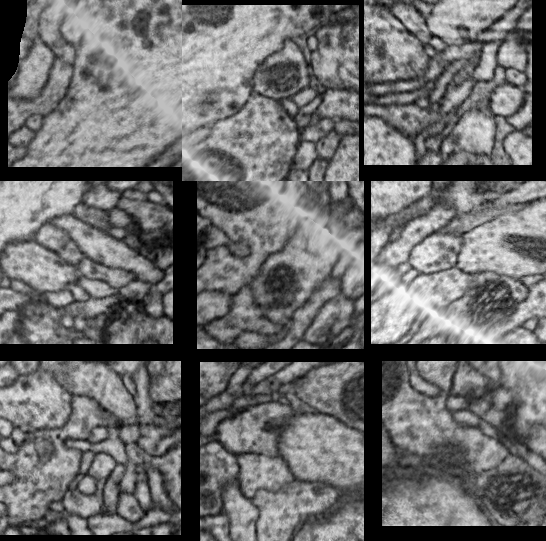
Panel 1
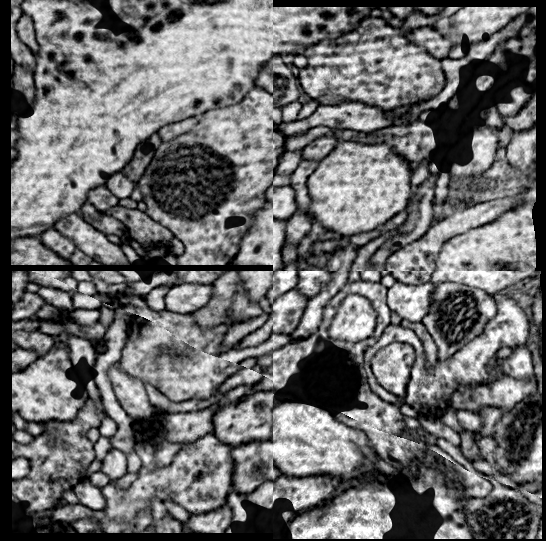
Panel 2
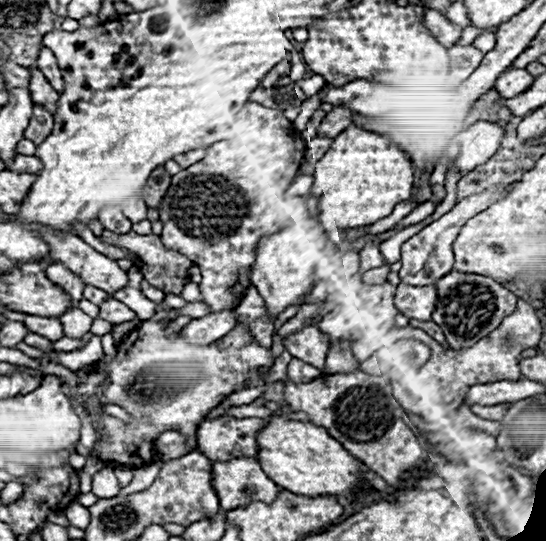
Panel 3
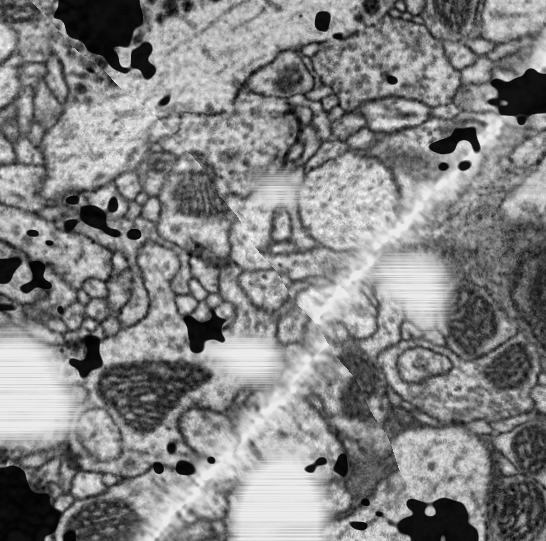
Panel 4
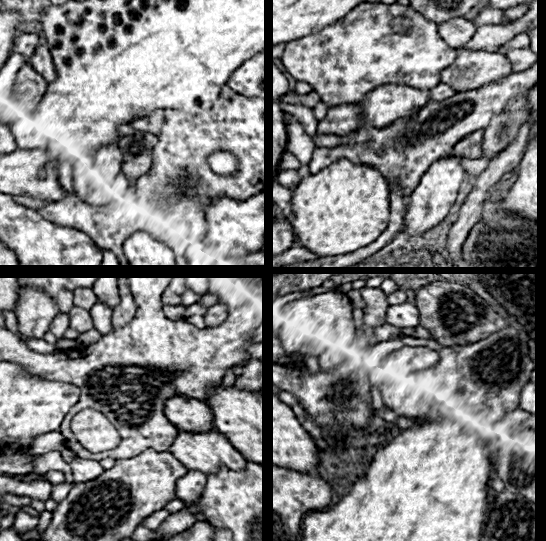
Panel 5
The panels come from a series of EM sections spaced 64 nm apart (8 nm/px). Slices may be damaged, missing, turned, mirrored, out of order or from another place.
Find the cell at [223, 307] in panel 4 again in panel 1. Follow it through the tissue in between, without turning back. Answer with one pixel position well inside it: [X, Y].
[204, 308]

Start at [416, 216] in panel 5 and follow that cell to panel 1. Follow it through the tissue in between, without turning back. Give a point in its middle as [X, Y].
[475, 134]

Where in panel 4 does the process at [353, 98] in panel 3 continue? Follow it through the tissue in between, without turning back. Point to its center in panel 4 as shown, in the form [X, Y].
[384, 115]

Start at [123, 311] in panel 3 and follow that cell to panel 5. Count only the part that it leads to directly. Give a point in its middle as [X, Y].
[79, 318]

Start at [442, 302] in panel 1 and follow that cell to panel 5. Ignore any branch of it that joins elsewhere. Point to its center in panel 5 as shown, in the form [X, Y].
[403, 316]

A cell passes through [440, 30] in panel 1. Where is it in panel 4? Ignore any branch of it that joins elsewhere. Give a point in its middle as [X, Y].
[520, 2]

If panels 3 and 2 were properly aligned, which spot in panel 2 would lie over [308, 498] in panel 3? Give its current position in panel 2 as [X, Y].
[300, 475]

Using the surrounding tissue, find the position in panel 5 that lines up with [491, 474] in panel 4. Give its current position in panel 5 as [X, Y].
[480, 488]

